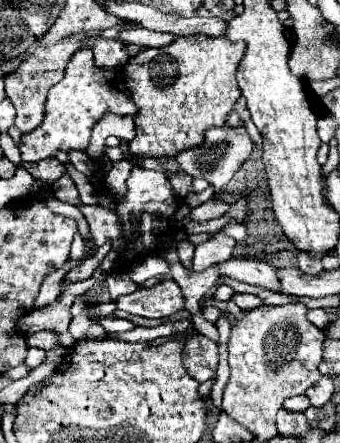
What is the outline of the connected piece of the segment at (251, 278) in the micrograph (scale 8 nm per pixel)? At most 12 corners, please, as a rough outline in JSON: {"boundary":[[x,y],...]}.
{"boundary":[[230,259],[224,277],[278,293],[274,267],[258,259]]}

